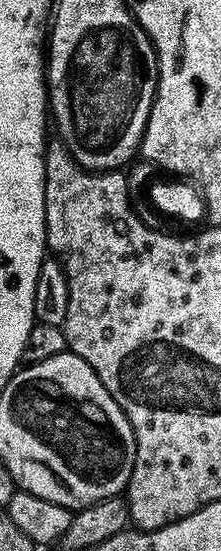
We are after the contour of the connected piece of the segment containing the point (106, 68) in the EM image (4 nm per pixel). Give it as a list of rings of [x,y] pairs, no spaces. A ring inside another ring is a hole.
[[[129,16],[124,22],[119,24],[102,24],[96,30],[90,30],[80,36],[77,42],[66,55],[61,57],[62,68],[45,69],[44,75],[48,81],[48,108],[52,113],[52,118],[58,122],[58,132],[61,143],[74,155],[75,160],[82,165],[83,168],[91,170],[118,170],[123,166],[129,165],[135,159],[136,153],[140,148],[142,132],[146,129],[146,119],[150,113],[150,107],[154,101],[154,91],[158,89],[158,57],[154,54],[153,44],[144,39],[144,33],[139,26],[138,21],[133,16]]]

